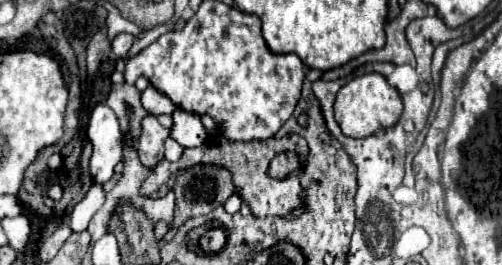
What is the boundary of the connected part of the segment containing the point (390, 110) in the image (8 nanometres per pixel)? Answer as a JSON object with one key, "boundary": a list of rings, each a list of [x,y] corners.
{"boundary":[[[364,74],[344,84],[334,102],[334,118],[342,128],[344,136],[366,138],[378,130],[394,126],[402,114],[402,98],[396,88],[392,88],[382,74]]]}

